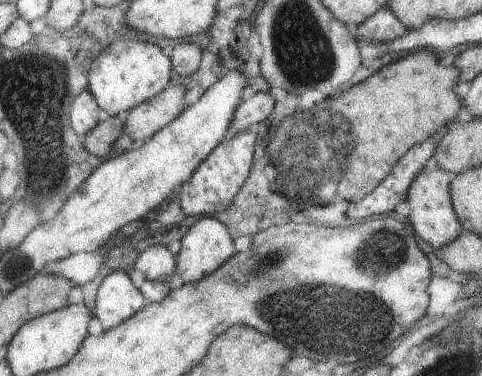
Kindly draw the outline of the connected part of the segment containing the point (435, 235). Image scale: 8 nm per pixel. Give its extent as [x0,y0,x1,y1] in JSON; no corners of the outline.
[405,167,462,250]

